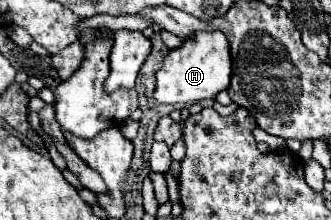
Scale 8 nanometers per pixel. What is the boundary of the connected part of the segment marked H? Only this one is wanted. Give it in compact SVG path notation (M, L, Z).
M196 32L194 38L184 40L180 48L170 50L162 68L156 72L154 100L160 104L194 104L204 98L216 98L218 92L230 86L232 60L230 46L222 32Z

